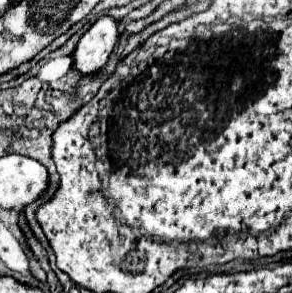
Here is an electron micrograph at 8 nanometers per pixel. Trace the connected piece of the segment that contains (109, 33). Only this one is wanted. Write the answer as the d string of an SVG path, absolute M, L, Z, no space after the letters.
M99 17L77 43L73 53L75 69L79 69L83 75L99 71L113 53L119 35L119 21L115 17Z

